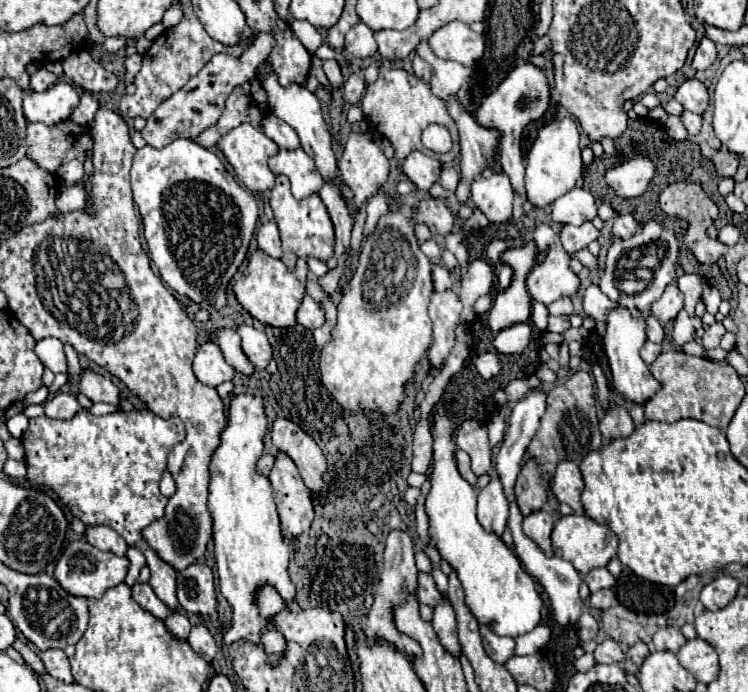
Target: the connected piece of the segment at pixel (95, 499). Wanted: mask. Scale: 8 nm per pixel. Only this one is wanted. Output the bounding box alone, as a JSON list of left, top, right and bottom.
[20,409,184,611]

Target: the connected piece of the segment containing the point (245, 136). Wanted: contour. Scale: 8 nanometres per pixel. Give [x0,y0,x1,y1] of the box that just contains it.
[218,123,278,193]

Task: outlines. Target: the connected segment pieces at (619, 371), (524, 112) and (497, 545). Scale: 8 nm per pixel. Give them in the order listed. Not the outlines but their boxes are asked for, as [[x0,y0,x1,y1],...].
[[604,307,660,405],[476,63,550,195],[426,403,542,637]]

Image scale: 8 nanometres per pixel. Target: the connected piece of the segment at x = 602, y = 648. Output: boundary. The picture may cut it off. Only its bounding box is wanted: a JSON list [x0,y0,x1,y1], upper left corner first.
[594,639,618,663]

